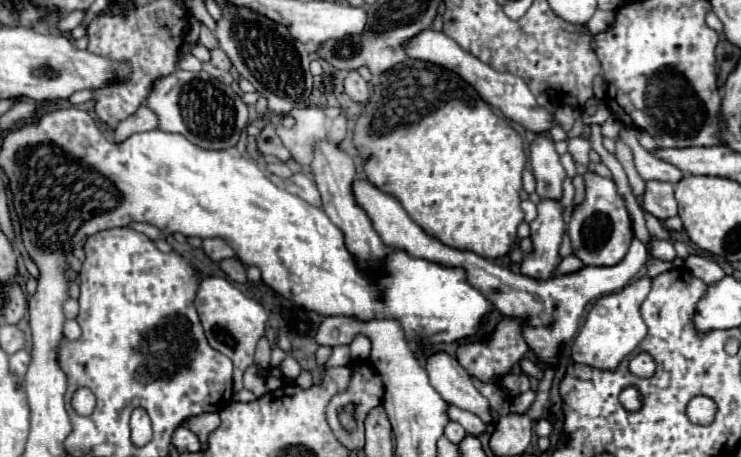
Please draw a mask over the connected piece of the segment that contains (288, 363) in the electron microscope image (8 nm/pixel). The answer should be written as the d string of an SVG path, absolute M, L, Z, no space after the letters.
M287 355L285 357L285 361L281 363L281 369L283 369L283 375L285 375L285 379L297 379L299 377L299 373L301 373L301 365L291 357L291 355Z

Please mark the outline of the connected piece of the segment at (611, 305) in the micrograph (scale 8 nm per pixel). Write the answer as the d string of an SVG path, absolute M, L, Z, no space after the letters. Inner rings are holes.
M641 277L625 285L623 289L597 299L597 303L587 315L585 325L581 327L579 335L573 341L573 361L589 365L599 371L615 371L621 359L627 353L631 353L639 345L639 341L647 335L647 325L641 319L639 305L645 301L649 289L651 289L651 279Z

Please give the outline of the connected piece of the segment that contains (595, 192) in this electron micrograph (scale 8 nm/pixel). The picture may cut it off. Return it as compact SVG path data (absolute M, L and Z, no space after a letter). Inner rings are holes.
M591 171L585 173L585 199L575 205L567 233L571 239L573 255L579 257L585 265L611 267L627 255L627 249L633 241L633 225L625 207L625 199L617 193L613 179L599 177Z

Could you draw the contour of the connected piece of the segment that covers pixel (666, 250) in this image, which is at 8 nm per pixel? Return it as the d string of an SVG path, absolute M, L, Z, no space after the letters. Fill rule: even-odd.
M653 239L653 241L651 241L651 253L653 253L657 259L663 259L663 261L675 261L675 259L677 259L677 251L675 251L675 247L673 247L669 241Z

